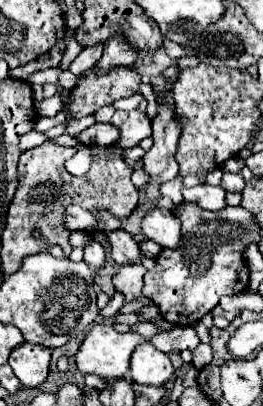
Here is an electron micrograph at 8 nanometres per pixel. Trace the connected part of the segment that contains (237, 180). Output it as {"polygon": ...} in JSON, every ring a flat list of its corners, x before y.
{"polygon":[[224,172,220,186,222,186,224,190,228,190,228,192,236,192,236,190,242,190,242,188,244,188,244,180,242,180,242,176,240,176,240,174]]}

